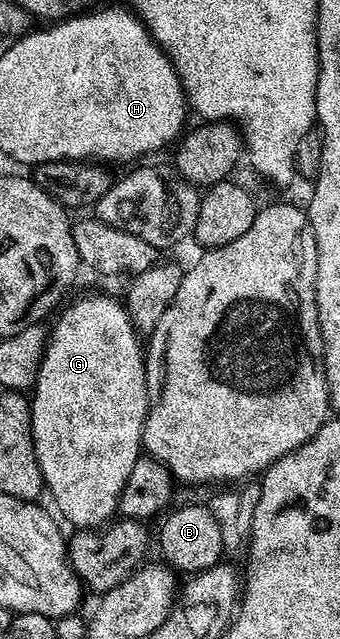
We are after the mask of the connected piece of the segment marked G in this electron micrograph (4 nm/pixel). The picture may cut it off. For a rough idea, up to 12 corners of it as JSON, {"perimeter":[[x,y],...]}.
{"perimeter":[[112,296],[59,309],[30,389],[55,511],[117,515],[145,349]]}

